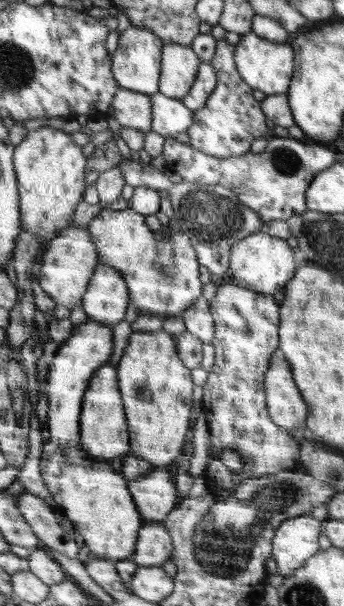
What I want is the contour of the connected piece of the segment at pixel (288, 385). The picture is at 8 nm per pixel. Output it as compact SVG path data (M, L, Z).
M280 349L270 359L264 389L267 412L278 427L294 431L306 429L308 406L292 380L290 364Z

